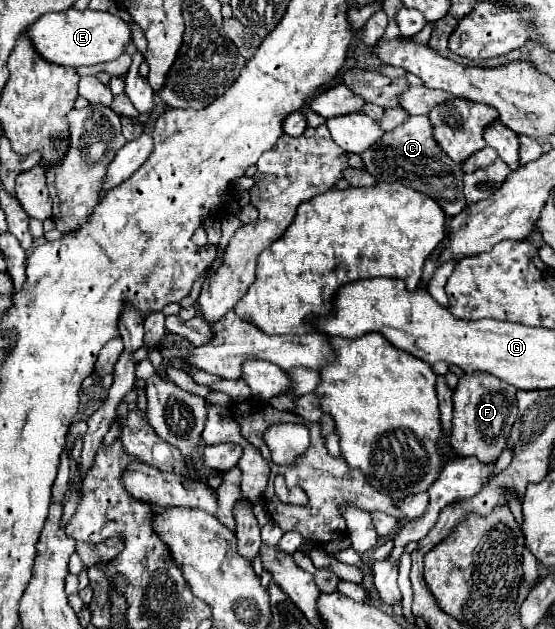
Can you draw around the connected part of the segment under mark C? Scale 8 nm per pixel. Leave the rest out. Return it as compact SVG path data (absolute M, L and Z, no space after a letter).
M427 115L409 117L401 127L385 133L375 147L369 147L361 155L365 169L381 183L403 183L415 191L431 197L445 215L453 217L465 209L463 199L463 171L461 167L441 151L441 145L433 139L433 125Z

